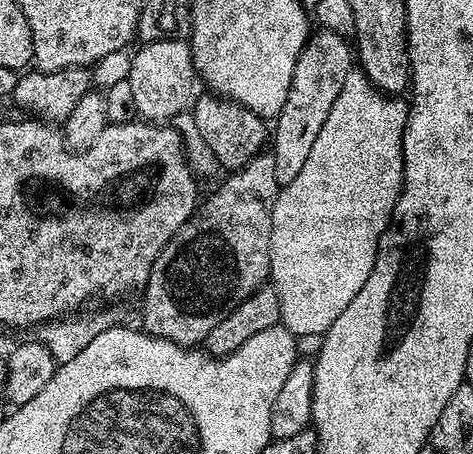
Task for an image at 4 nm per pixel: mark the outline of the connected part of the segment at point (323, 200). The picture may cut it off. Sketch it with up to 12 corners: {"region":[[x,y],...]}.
{"region":[[344,79],[272,206],[280,323],[361,297],[402,193],[407,101]]}

